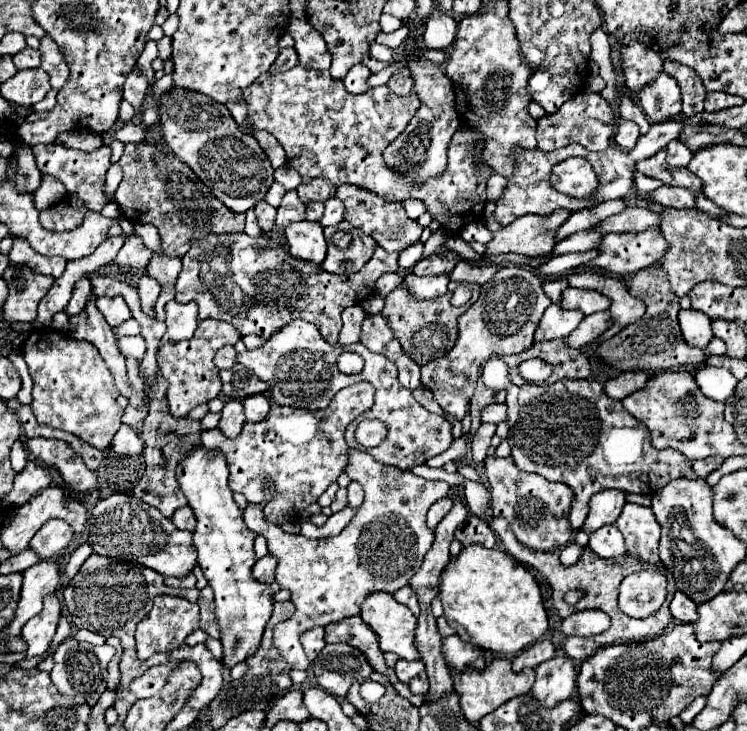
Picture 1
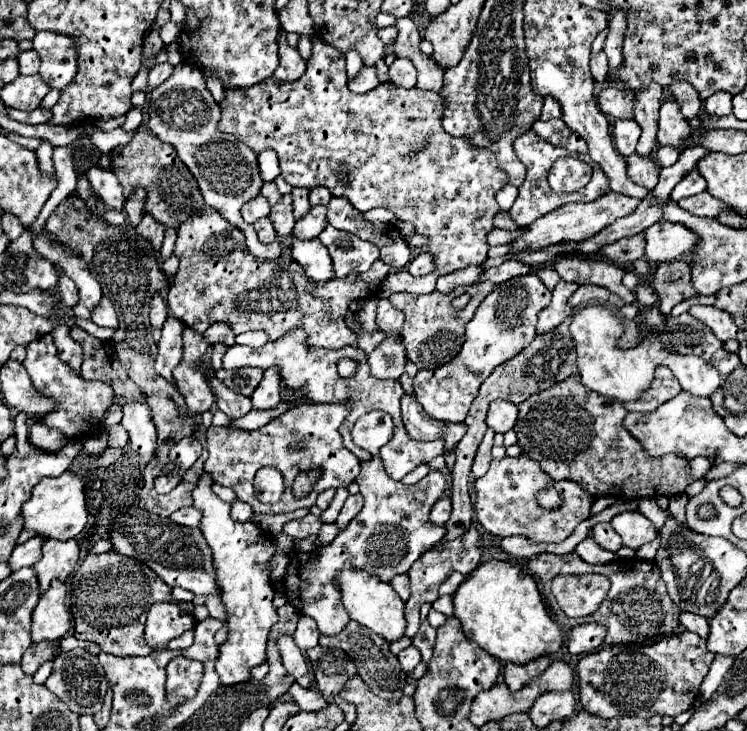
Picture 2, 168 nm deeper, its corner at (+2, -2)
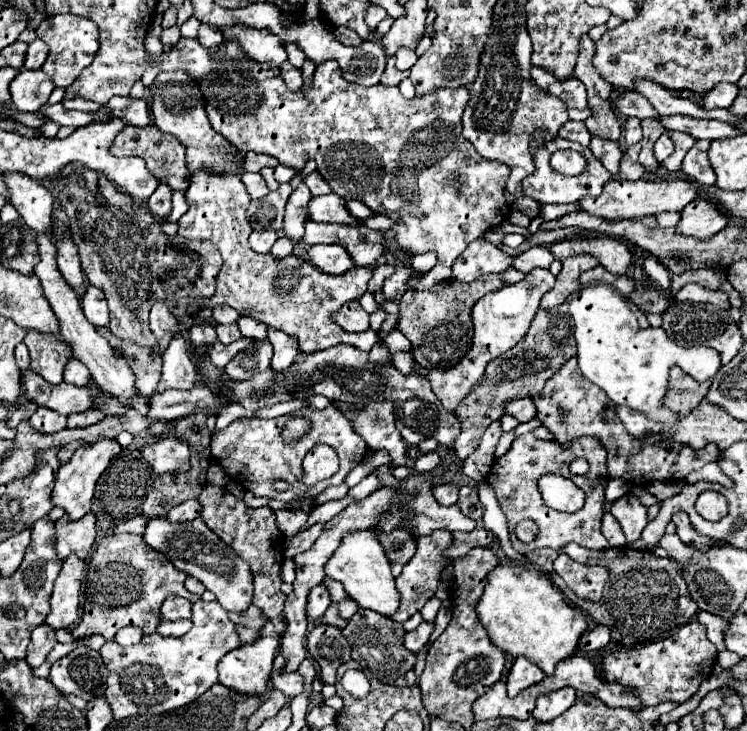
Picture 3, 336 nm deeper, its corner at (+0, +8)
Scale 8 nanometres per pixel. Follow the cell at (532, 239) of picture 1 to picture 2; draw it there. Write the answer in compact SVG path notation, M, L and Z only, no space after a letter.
M617 192L603 194L599 200L593 200L593 202L587 202L587 204L583 204L583 202L567 204L563 208L557 208L555 212L549 212L547 216L543 216L539 220L535 220L533 224L529 224L525 228L525 232L511 242L511 252L541 250L541 248L547 248L551 244L579 242L579 240L591 238L593 234L597 234L599 230L603 230L607 224L613 224L617 218L631 214L637 206L639 206L639 200L623 196L623 194L617 194Z

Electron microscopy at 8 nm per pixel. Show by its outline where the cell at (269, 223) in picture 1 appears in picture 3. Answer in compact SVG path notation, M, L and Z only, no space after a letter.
M263 230L263 232L253 232L249 236L249 244L251 248L257 252L257 254L269 254L271 252L271 246L275 244L277 240L277 232L273 230Z

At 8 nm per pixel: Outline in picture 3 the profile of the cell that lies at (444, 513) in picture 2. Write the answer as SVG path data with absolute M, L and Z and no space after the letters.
M435 484L433 486L433 494L435 494L437 502L443 504L443 506L455 504L457 502L457 492L459 492L459 488L453 486L453 484Z

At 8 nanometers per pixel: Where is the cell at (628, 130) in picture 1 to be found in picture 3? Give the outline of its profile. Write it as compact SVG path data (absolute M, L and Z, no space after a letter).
M629 118L625 122L625 142L627 142L627 146L641 142L641 138L643 138L643 134L641 134L641 120Z

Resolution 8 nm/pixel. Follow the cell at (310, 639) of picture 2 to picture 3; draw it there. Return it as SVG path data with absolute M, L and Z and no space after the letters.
M325 584L313 586L313 590L309 592L309 598L307 598L307 616L309 616L309 620L321 618L329 604L331 604L331 598L329 598L329 590L325 590Z

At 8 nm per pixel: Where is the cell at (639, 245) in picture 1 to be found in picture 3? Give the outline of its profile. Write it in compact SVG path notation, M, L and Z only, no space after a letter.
M695 200L681 212L681 222L677 224L677 232L693 238L709 238L717 234L721 228L727 228L729 218L719 210L719 206L711 200Z

